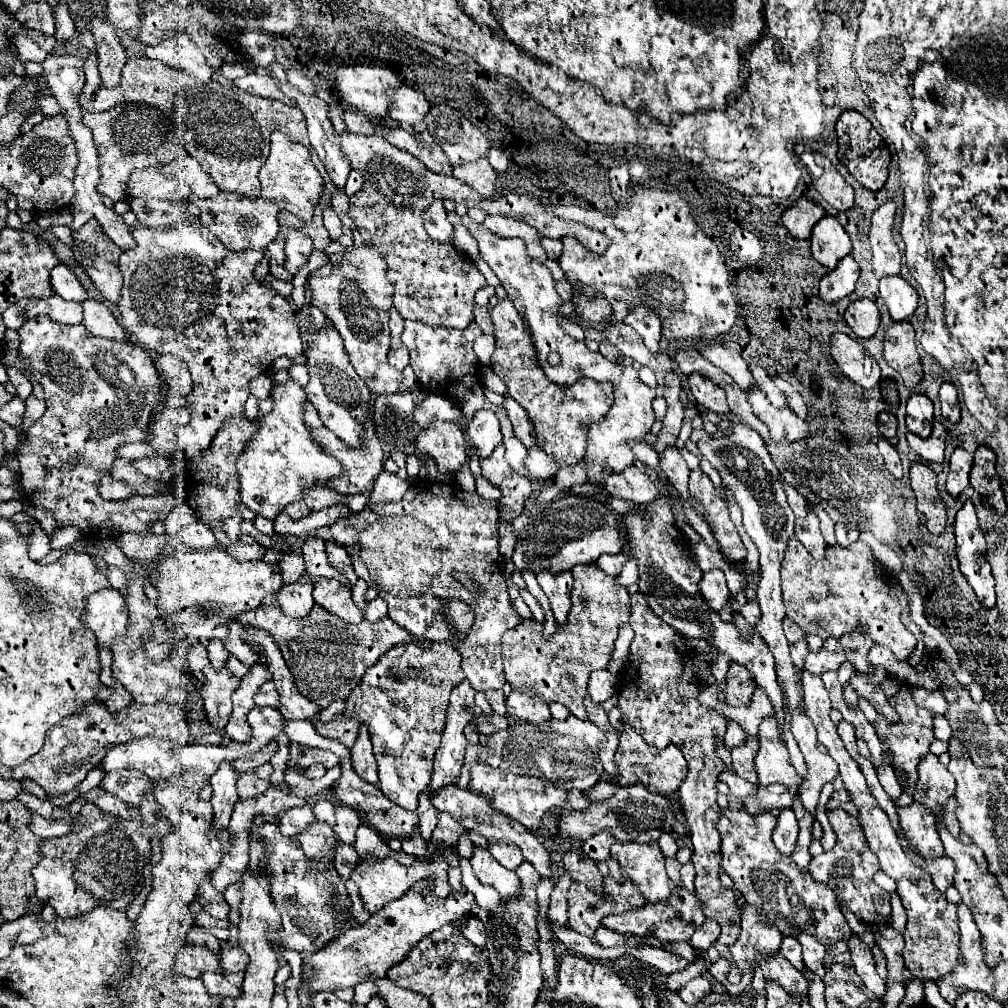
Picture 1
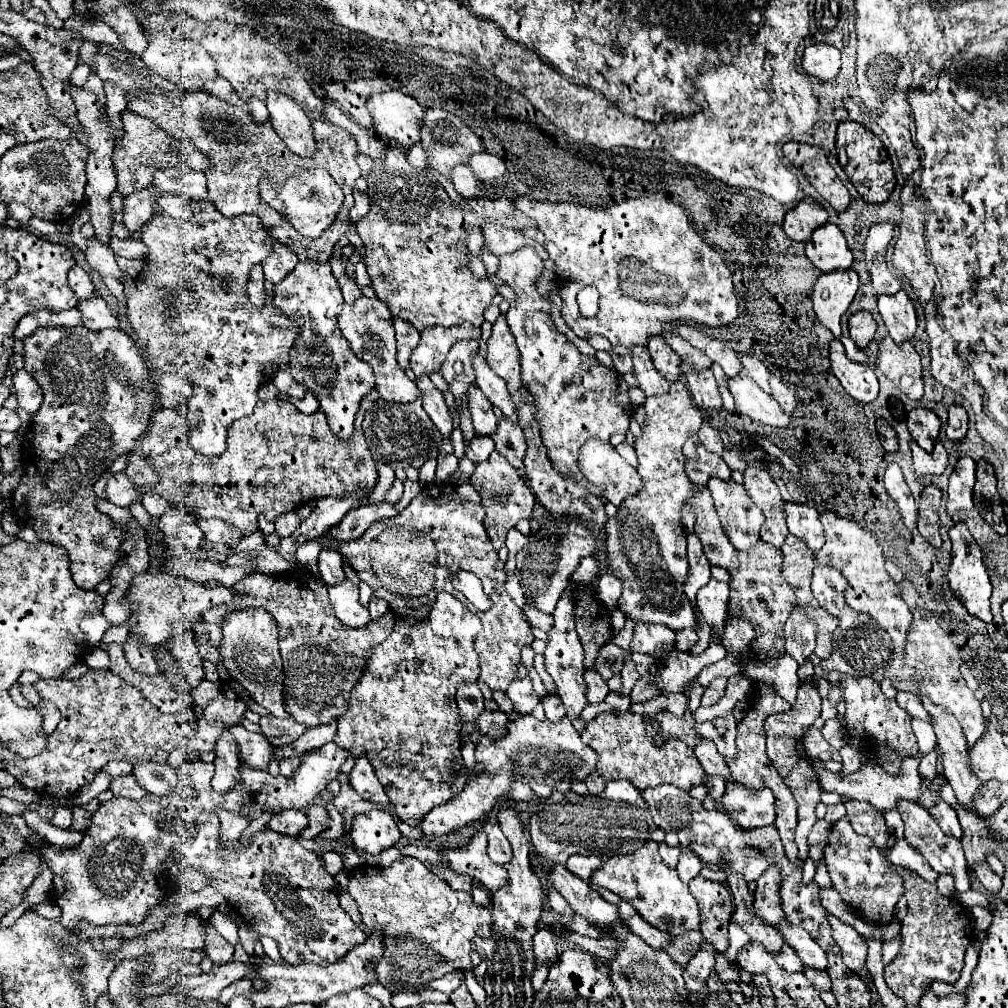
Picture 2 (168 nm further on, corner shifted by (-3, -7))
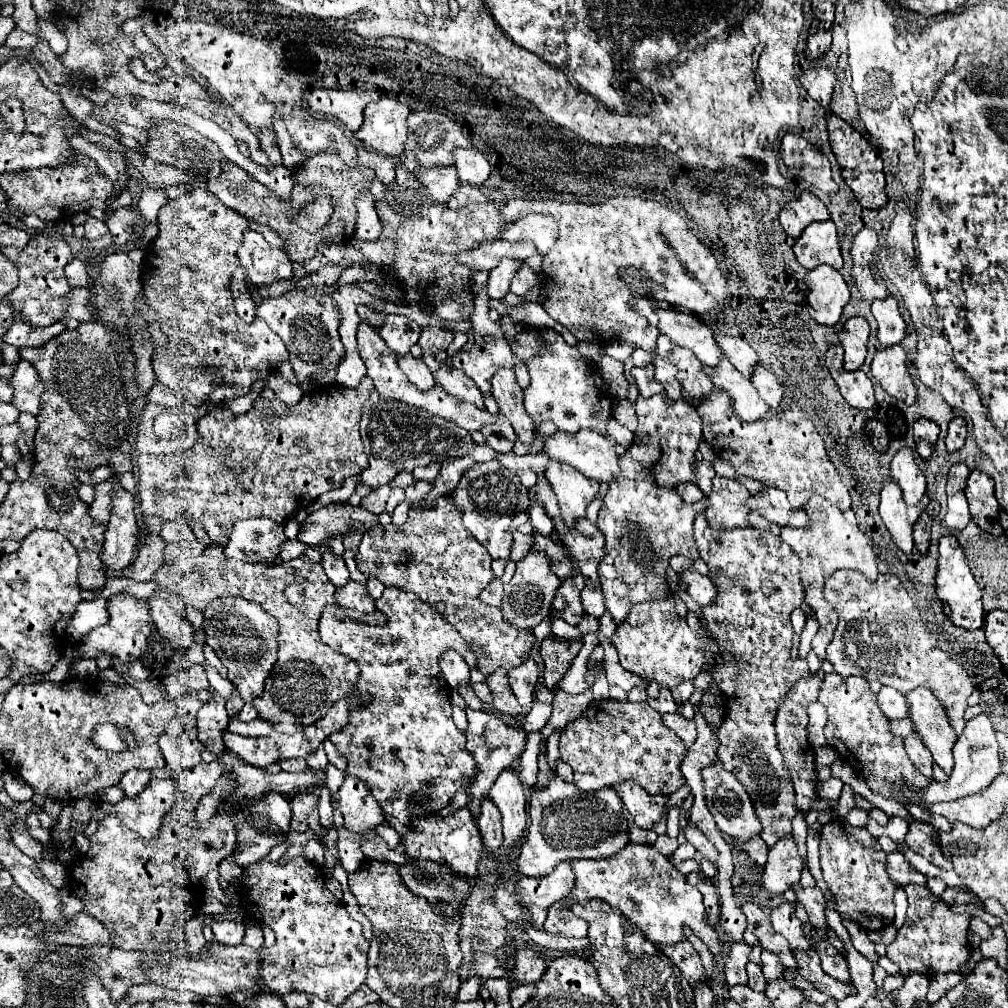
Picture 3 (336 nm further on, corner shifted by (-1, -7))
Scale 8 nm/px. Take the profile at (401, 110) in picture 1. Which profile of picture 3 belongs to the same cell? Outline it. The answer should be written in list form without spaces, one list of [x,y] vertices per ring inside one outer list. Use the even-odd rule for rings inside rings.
[[[382,97],[376,103],[368,103],[364,111],[364,123],[354,133],[354,137],[376,153],[396,157],[404,153],[406,133],[408,133],[408,117],[410,109],[398,99]]]

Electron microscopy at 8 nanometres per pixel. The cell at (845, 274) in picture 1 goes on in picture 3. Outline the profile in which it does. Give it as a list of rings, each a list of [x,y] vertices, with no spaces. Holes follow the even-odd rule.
[[[820,265],[808,271],[804,283],[808,313],[812,319],[822,325],[836,325],[850,299],[850,291],[842,275],[830,265]]]

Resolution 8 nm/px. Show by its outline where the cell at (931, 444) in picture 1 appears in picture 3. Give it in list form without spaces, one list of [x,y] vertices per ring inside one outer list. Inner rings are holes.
[[[902,449],[894,455],[890,463],[890,479],[900,485],[904,493],[904,501],[908,505],[918,505],[926,489],[926,479],[920,467],[916,465],[914,453],[910,449]]]

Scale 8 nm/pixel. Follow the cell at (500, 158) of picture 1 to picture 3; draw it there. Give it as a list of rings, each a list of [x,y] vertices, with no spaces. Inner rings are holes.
[[[456,149],[452,157],[454,157],[454,167],[458,171],[460,183],[482,185],[492,173],[490,163],[478,149]]]

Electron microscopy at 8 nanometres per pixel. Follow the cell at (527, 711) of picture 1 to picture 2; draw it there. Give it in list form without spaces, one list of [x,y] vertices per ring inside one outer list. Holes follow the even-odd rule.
[[[526,677],[526,679],[522,679],[522,681],[512,681],[510,687],[508,687],[508,691],[506,691],[506,695],[510,697],[510,701],[512,701],[512,705],[514,705],[514,711],[516,711],[518,715],[528,715],[528,713],[532,713],[534,707],[542,701],[542,699],[536,695],[536,691],[532,689],[530,677]]]

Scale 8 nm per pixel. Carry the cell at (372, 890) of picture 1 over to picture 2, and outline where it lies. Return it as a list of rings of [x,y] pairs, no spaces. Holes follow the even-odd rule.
[[[402,857],[390,867],[378,865],[358,865],[348,873],[348,893],[358,903],[362,921],[368,929],[378,929],[384,933],[386,951],[382,959],[374,965],[378,973],[378,983],[388,985],[388,979],[408,979],[410,985],[422,985],[424,981],[438,979],[454,969],[466,967],[470,961],[470,941],[474,937],[490,937],[492,931],[492,913],[490,909],[476,907],[470,893],[454,891],[446,881],[434,875],[422,861],[416,857]]]

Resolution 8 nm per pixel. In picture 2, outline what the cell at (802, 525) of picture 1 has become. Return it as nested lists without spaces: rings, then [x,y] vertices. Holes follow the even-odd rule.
[[[786,503],[786,523],[788,531],[802,539],[810,549],[818,551],[824,545],[824,527],[820,513],[814,507]]]

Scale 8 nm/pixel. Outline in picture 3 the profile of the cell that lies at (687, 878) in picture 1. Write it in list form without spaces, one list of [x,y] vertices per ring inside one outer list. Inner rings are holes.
[[[682,843],[678,849],[676,849],[676,853],[674,853],[674,859],[672,859],[672,863],[674,865],[678,865],[678,863],[682,863],[682,861],[686,861],[686,859],[694,859],[696,857],[696,849],[688,843]]]

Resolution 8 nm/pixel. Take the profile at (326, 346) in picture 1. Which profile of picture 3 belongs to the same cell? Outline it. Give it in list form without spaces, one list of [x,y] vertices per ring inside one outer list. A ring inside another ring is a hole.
[[[292,289],[280,297],[264,299],[256,307],[256,317],[264,319],[268,327],[282,337],[298,381],[316,379],[320,373],[340,363],[340,355],[344,353],[344,345],[338,335],[340,313],[330,295],[306,295],[304,291]]]

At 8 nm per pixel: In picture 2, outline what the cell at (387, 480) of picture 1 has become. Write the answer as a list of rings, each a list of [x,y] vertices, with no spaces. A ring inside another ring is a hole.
[[[380,501],[380,503],[352,509],[344,515],[344,519],[336,527],[328,531],[328,537],[338,539],[338,541],[358,539],[374,521],[384,519],[384,517],[394,517],[396,513],[398,513],[396,503],[390,503],[390,501]]]

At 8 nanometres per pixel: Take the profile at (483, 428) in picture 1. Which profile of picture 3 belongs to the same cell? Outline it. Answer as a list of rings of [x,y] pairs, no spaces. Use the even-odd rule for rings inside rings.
[[[438,369],[434,373],[434,381],[442,387],[446,387],[446,391],[450,391],[452,395],[458,395],[470,403],[478,403],[478,407],[484,407],[484,399],[480,389],[476,387],[474,379],[470,379],[464,371],[460,369]]]

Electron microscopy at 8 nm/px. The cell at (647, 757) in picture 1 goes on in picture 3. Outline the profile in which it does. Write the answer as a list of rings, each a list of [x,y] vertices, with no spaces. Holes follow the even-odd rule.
[[[602,699],[574,721],[570,721],[560,737],[562,761],[574,769],[574,783],[582,791],[600,791],[622,779],[642,785],[650,795],[670,795],[682,785],[678,763],[686,755],[686,747],[674,731],[662,725],[660,713],[648,703]]]

